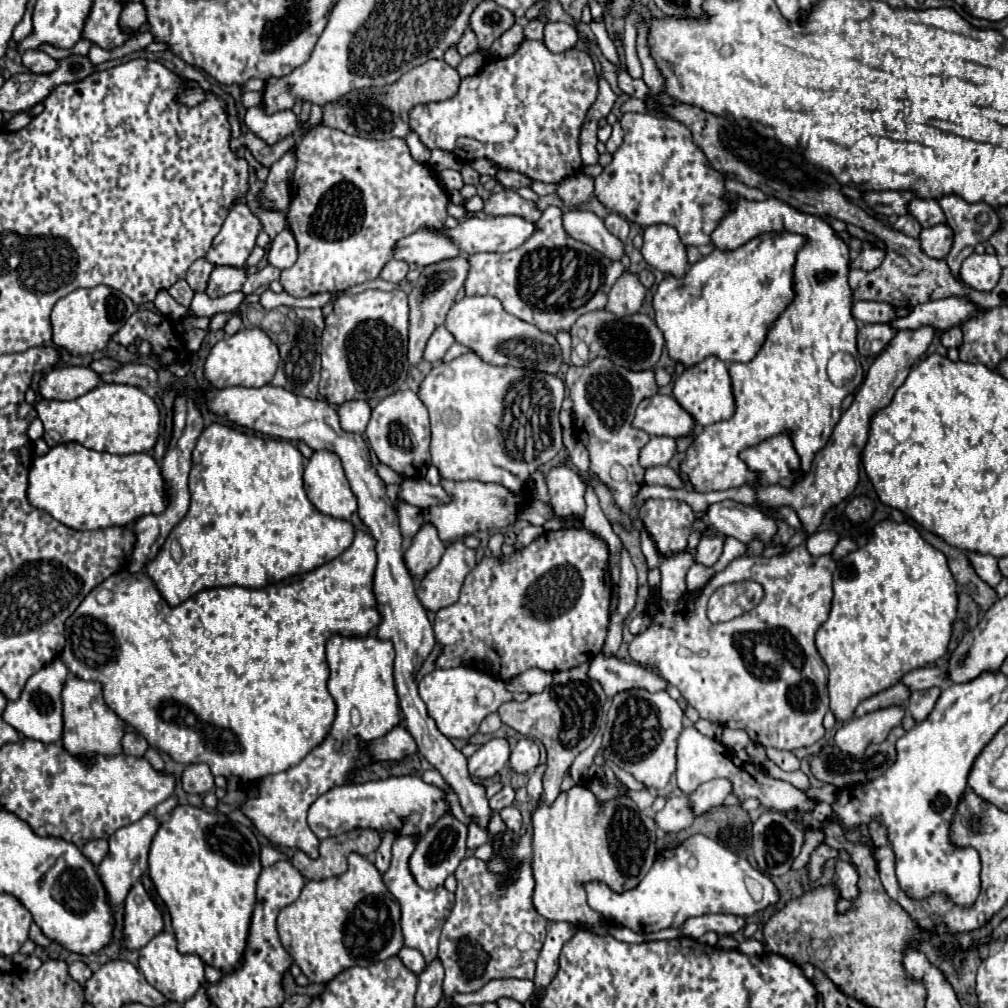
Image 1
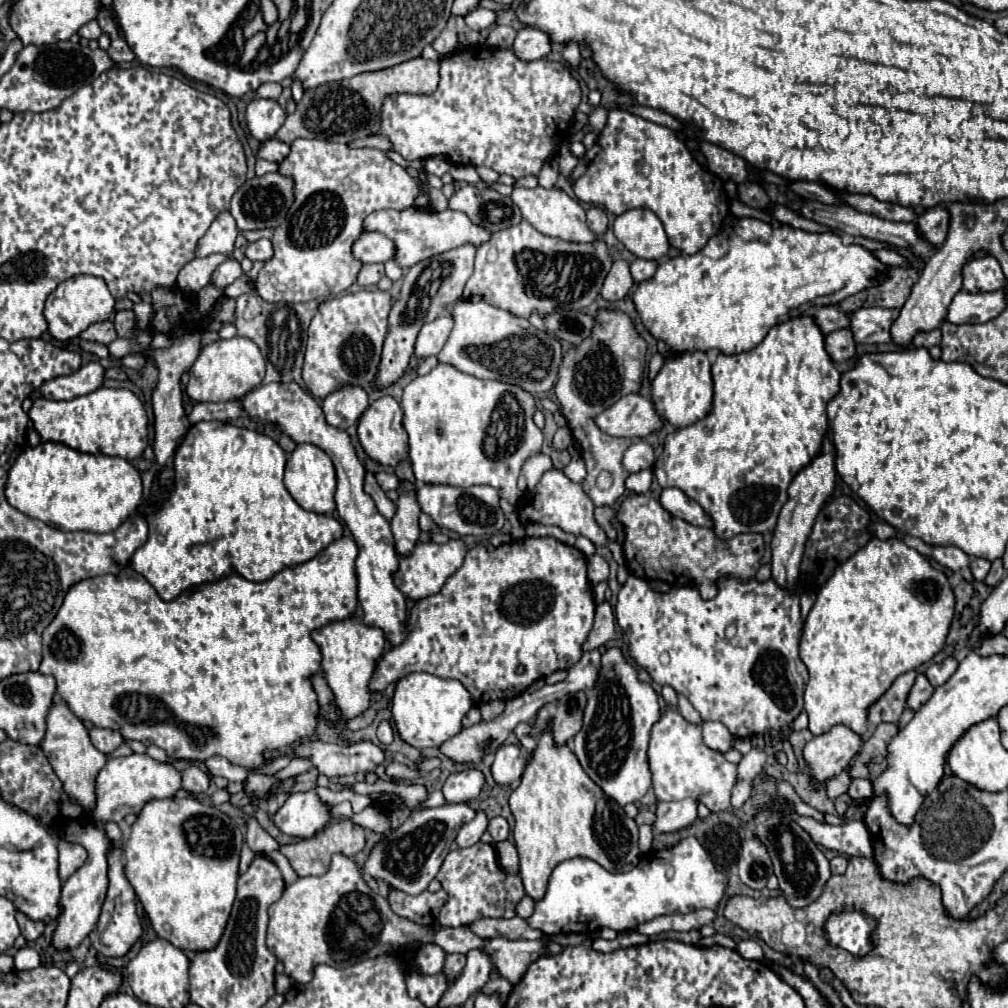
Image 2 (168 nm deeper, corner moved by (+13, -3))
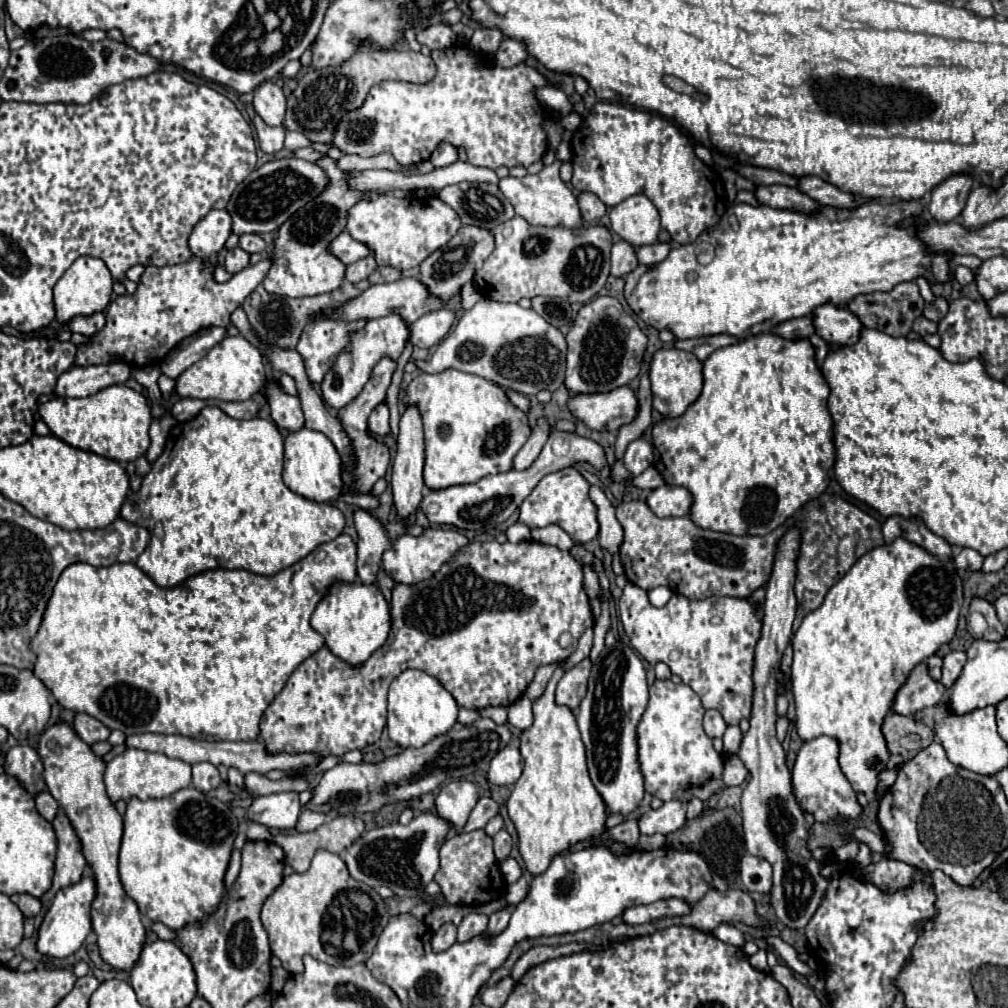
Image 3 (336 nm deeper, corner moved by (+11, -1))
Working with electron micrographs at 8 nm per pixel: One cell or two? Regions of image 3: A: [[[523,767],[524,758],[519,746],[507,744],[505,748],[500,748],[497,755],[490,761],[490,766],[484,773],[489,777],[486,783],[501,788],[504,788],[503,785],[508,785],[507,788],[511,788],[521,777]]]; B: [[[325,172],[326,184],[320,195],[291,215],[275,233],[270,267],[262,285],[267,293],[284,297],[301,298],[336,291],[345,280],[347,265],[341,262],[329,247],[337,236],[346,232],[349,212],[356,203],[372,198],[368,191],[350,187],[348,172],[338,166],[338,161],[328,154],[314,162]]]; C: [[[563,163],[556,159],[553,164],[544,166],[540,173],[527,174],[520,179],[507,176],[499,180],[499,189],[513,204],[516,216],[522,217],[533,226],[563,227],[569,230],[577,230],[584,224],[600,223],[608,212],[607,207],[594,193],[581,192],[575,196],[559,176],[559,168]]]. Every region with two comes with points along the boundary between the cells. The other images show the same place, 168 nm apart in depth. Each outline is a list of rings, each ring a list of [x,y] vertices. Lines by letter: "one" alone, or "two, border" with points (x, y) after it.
A: one
B: one
C: two, border (577, 196), (576, 200), (584, 223)

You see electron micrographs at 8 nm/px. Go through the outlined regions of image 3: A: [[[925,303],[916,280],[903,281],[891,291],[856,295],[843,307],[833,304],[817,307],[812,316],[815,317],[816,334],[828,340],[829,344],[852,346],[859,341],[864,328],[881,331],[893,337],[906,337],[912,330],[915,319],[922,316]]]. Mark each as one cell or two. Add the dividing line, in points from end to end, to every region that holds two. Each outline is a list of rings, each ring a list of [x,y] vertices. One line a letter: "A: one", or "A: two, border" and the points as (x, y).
A: two, border (845, 306), (858, 316), (864, 327)

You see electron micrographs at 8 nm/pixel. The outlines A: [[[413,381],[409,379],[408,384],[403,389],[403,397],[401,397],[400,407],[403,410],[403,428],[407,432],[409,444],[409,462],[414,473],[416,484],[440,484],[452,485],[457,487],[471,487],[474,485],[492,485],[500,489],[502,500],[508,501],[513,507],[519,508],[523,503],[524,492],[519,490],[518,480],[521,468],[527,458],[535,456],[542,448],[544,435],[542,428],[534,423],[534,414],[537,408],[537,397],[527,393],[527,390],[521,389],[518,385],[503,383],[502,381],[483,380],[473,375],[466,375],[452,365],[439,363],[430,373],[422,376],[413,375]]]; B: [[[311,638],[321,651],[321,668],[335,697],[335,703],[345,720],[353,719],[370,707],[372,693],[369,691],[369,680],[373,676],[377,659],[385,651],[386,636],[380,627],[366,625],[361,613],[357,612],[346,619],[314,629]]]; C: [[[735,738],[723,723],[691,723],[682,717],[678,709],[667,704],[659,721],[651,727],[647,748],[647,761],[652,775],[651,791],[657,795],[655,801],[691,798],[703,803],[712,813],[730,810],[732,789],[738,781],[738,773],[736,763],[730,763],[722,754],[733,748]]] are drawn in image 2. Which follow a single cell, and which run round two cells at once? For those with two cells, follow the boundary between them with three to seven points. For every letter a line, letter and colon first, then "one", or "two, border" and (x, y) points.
A: one
B: one
C: two, border (702, 724), (702, 740), (711, 748), (722, 753)

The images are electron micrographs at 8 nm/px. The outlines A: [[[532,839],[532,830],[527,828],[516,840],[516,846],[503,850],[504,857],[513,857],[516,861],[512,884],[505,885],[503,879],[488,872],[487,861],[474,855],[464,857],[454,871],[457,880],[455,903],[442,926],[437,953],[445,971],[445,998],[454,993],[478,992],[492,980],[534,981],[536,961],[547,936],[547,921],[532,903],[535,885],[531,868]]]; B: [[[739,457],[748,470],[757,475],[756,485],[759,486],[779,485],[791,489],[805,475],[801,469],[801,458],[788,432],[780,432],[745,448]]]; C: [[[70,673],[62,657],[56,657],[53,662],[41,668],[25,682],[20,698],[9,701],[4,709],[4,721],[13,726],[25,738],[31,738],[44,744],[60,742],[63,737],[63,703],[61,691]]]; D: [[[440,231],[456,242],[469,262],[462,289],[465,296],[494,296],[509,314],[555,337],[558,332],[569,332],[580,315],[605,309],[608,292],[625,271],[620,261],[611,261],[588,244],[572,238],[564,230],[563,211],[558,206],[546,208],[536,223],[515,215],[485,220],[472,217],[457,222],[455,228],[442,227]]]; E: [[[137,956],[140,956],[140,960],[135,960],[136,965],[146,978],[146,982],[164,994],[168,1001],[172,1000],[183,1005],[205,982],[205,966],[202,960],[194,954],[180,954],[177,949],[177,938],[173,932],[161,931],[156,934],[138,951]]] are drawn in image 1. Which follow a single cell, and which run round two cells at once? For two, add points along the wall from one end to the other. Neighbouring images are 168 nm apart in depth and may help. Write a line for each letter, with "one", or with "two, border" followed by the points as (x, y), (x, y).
A: one
B: one
C: one
D: two, border (536, 223), (536, 229), (520, 245), (513, 249), (505, 252), (476, 252), (466, 256)
E: one

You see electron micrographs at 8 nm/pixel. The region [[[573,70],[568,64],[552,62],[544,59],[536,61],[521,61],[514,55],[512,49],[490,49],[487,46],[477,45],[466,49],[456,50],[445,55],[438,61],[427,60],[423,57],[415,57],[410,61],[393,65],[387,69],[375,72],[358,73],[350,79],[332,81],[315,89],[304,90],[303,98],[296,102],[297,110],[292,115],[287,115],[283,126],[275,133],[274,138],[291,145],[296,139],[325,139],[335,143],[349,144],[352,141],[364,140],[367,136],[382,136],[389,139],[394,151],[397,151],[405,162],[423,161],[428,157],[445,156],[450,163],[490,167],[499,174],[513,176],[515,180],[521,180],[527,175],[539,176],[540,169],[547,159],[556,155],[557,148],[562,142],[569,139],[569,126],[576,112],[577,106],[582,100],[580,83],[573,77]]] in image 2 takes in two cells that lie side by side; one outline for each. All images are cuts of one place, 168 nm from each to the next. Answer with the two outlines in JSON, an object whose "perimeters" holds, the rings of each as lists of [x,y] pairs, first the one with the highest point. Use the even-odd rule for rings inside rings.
{"perimeters":[[[[477,45],[466,49],[456,50],[449,55],[439,59],[439,84],[433,93],[418,95],[414,93],[396,93],[383,98],[382,109],[380,111],[380,125],[376,136],[386,137],[391,142],[394,151],[397,151],[405,162],[423,161],[428,157],[445,156],[450,163],[460,163],[463,165],[474,165],[490,167],[499,174],[513,176],[515,180],[521,180],[527,175],[539,176],[540,169],[547,159],[556,155],[557,148],[562,142],[569,139],[569,126],[576,112],[577,106],[582,100],[580,83],[573,77],[573,70],[568,64],[552,62],[544,59],[536,61],[521,61],[514,55],[512,49],[490,49],[487,46]]],[[[420,56],[387,69],[358,73],[350,79],[332,81],[315,89],[304,90],[303,98],[296,102],[297,110],[292,115],[287,115],[274,138],[287,145],[300,138],[325,139],[349,144],[352,141],[364,140],[367,136],[376,136],[383,98],[396,93],[418,95],[433,93],[439,84],[439,70],[438,61],[427,60]]]]}

